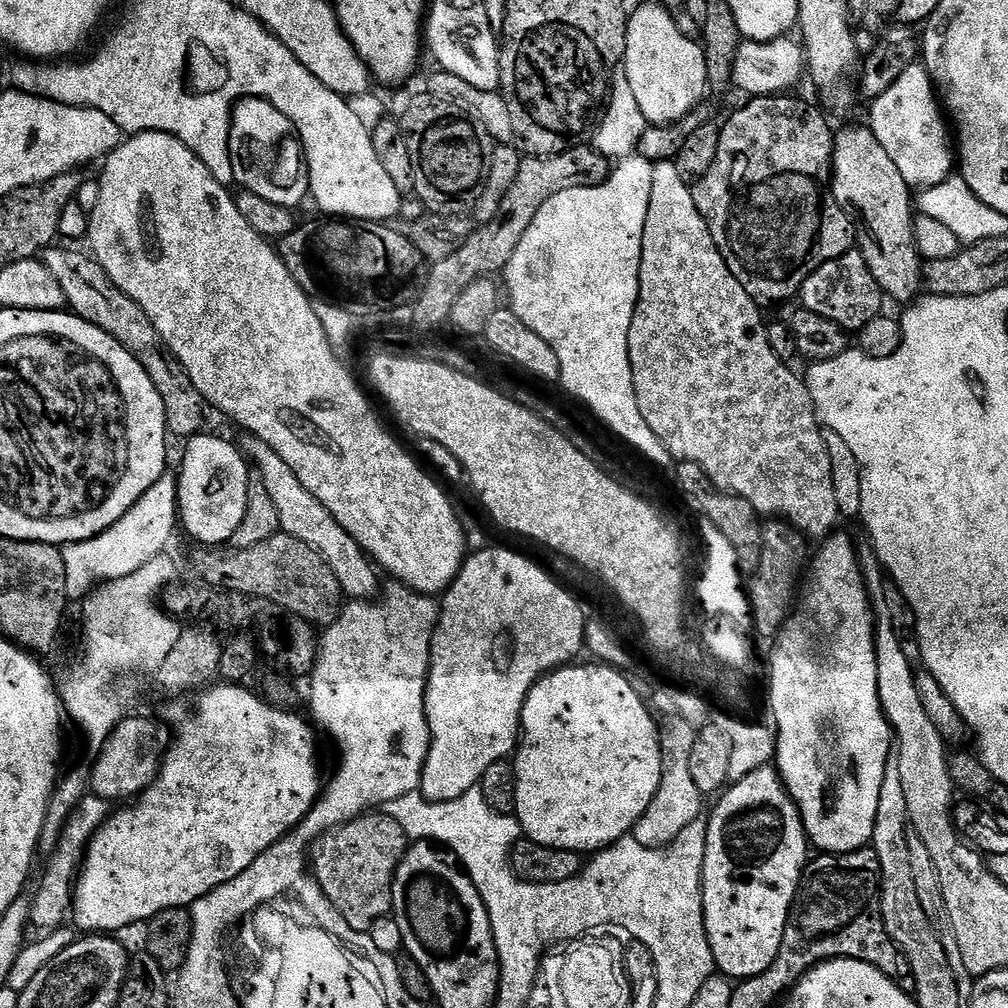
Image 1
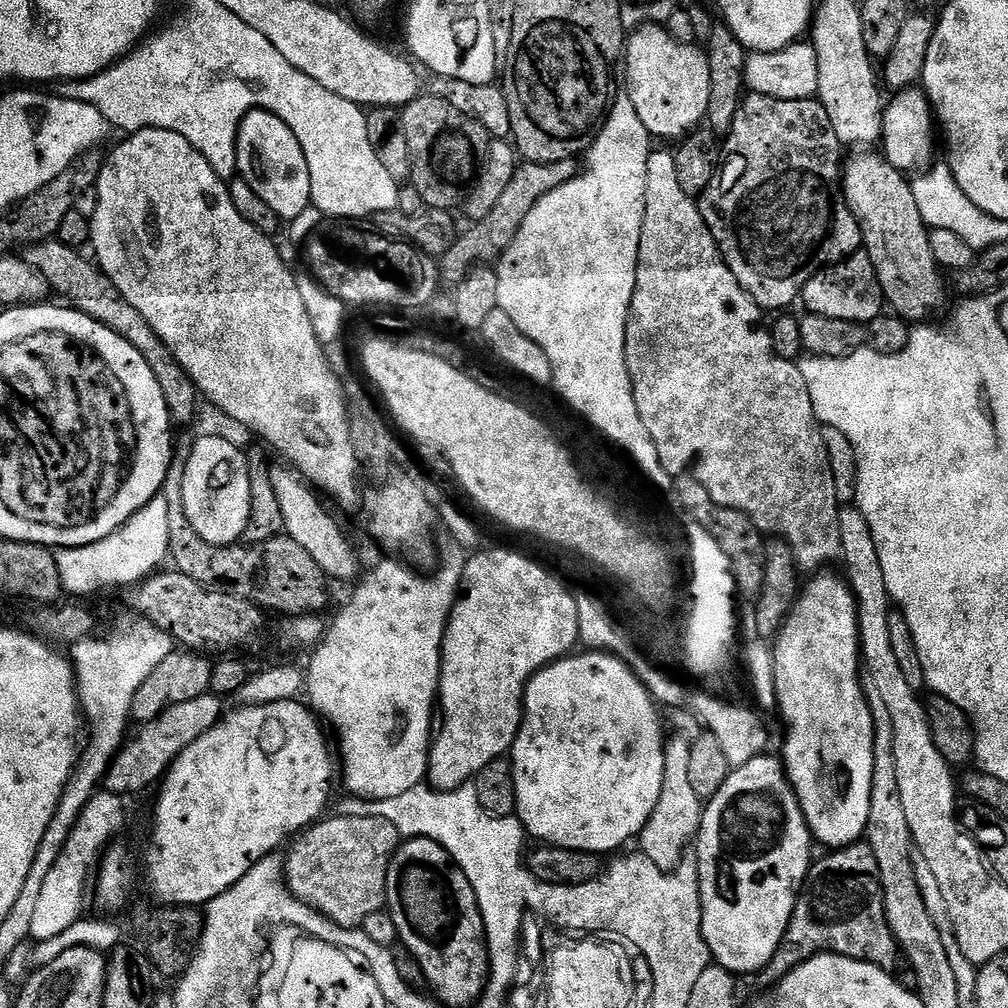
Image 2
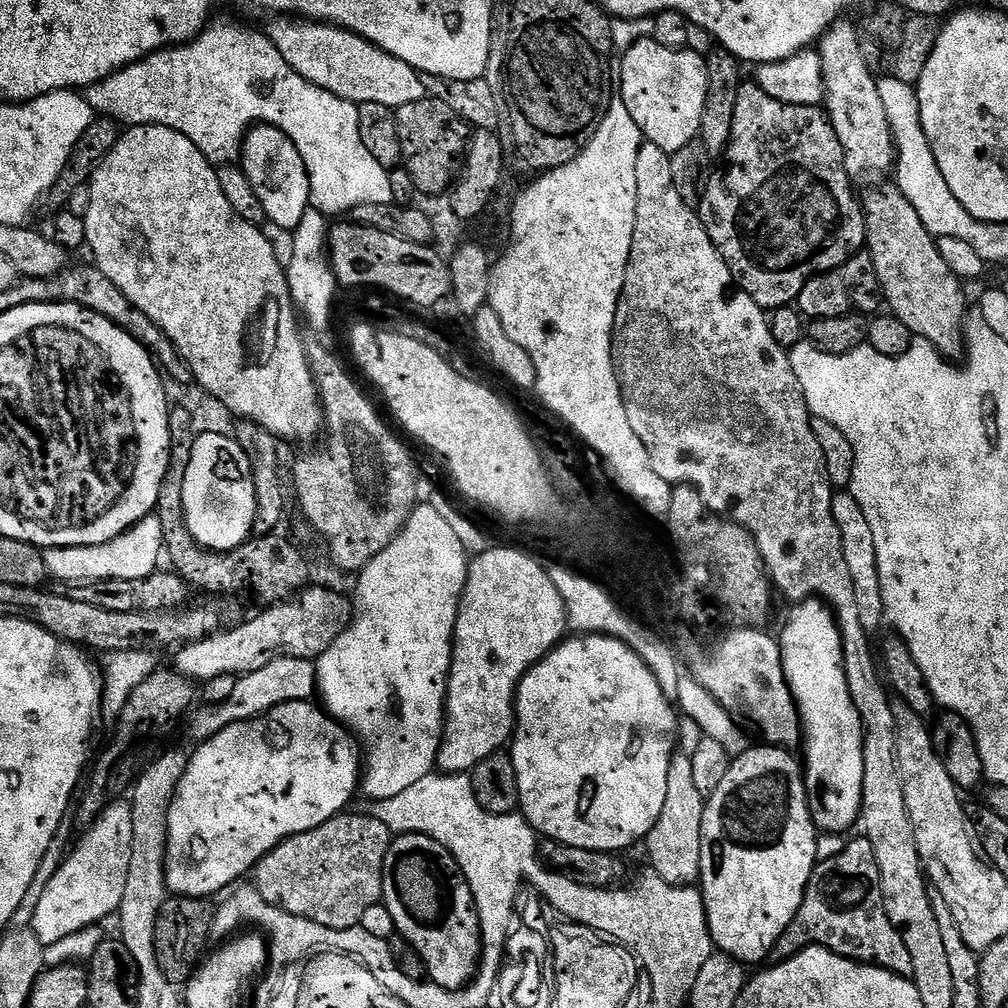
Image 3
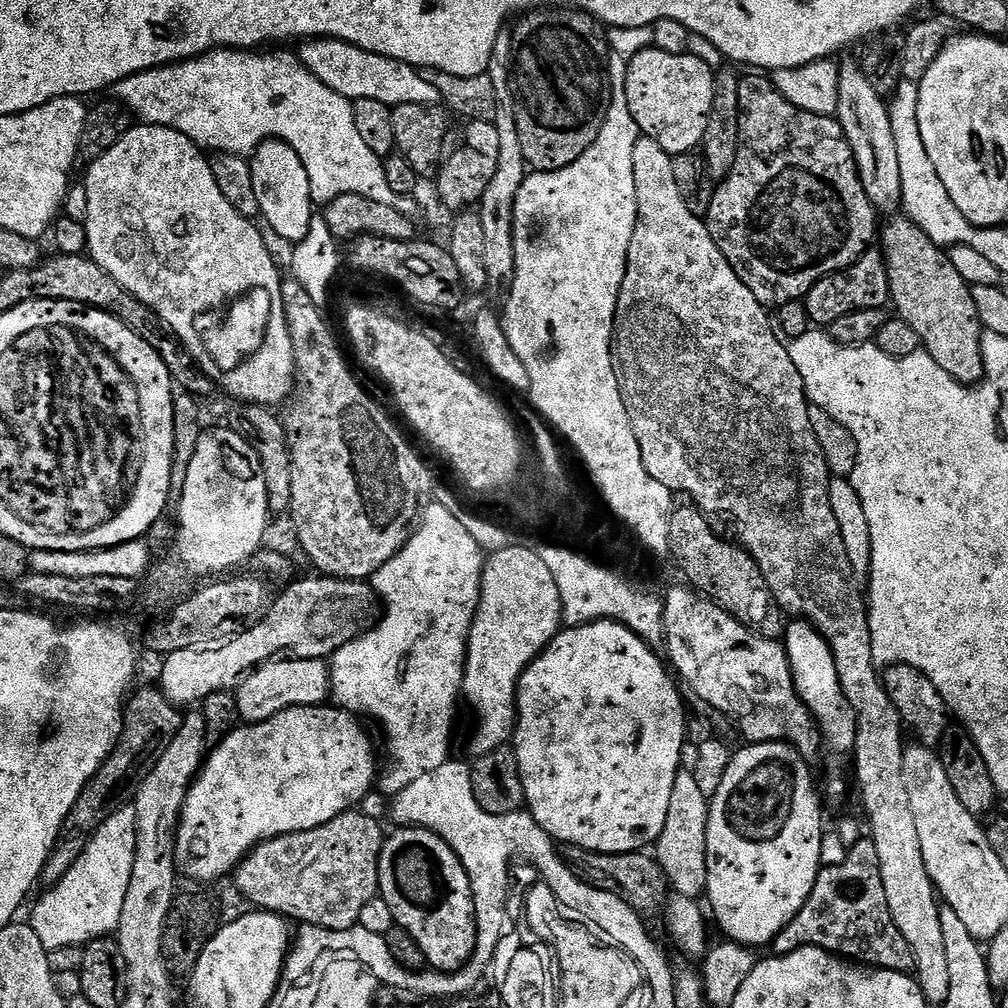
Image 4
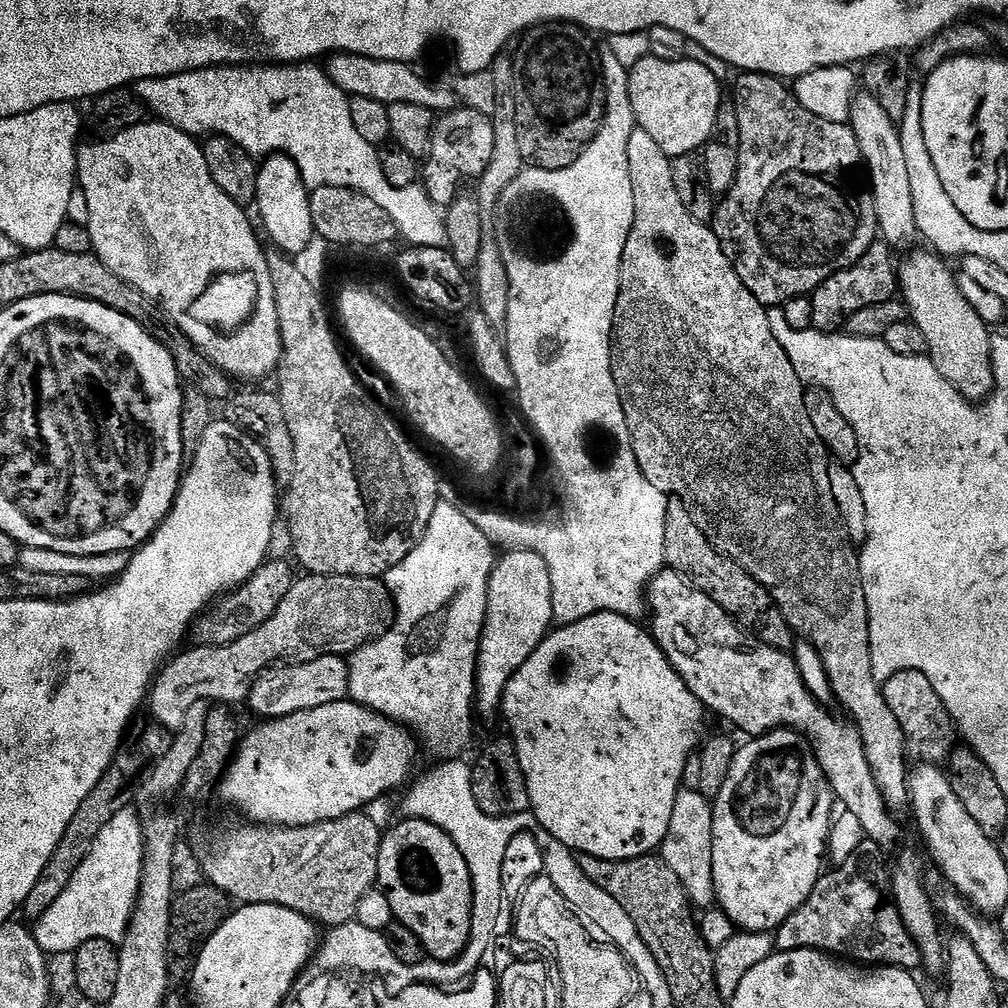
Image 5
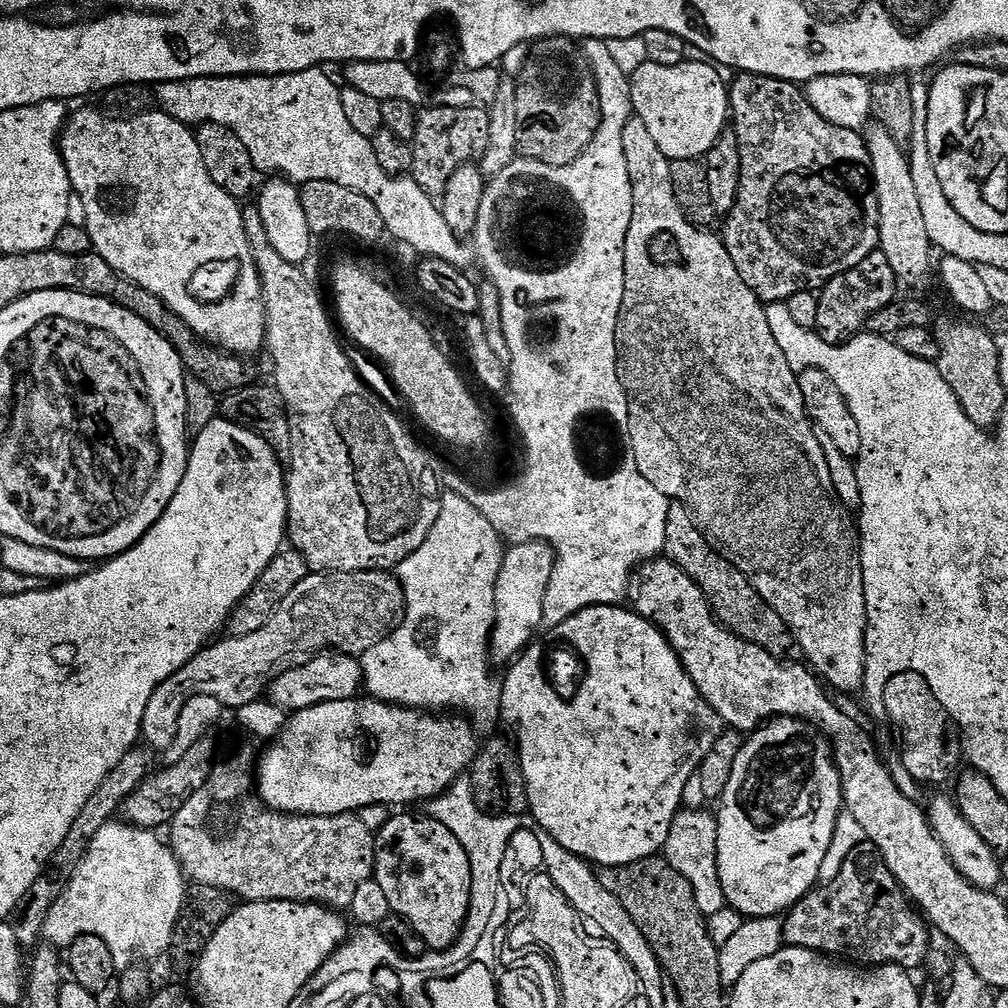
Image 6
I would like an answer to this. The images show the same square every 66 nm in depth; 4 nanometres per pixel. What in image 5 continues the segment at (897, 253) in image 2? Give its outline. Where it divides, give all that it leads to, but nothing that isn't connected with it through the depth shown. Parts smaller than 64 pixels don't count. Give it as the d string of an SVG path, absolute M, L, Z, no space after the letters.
M932 250L926 252L916 252L908 261L901 263L898 268L898 292L902 297L905 306L908 308L908 314L912 323L922 330L926 338L928 347L928 356L932 365L962 394L966 399L973 402L983 402L992 395L996 388L996 379L994 378L994 362L992 361L992 337L990 325L982 322L978 314L974 311L974 306L966 302L965 295L960 289L960 282L957 273L952 273L952 268L944 256L937 254Z

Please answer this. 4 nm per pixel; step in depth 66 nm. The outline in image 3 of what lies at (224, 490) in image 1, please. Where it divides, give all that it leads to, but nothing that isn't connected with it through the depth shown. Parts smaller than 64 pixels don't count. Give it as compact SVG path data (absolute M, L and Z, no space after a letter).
M221 434L197 436L182 500L190 534L201 547L212 552L230 552L249 541L256 521L256 494L250 458L246 458L239 439Z

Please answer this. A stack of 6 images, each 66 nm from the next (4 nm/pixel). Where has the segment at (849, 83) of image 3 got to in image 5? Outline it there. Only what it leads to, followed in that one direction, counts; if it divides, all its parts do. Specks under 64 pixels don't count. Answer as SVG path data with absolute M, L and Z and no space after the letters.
M860 94L852 104L850 123L854 130L854 138L858 138L860 158L866 169L866 180L874 198L879 235L892 245L893 249L900 250L906 247L912 239L917 239L914 206L918 202L918 196L912 189L914 177L906 166L897 121L892 120L890 114L886 114L886 110L882 110L882 106L878 106L878 102L874 102L872 96Z

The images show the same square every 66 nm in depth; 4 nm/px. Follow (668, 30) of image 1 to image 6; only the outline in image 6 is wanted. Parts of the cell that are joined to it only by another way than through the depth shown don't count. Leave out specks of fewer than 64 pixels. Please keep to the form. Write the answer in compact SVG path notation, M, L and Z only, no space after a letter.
M684 61L676 66L660 66L647 62L630 77L634 115L646 122L658 150L668 160L700 160L726 130L730 88L712 64Z

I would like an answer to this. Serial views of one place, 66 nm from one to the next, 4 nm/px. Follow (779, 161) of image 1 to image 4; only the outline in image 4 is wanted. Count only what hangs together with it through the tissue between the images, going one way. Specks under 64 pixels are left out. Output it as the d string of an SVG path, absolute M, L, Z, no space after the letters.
M748 74L744 76L738 86L738 106L740 107L740 145L738 146L738 158L734 158L734 166L726 179L719 181L715 185L716 193L710 202L710 210L706 217L706 223L718 250L730 262L734 274L742 278L742 282L758 298L758 302L769 309L779 309L781 304L803 300L809 290L823 276L829 276L835 272L840 272L844 268L849 268L862 254L873 247L875 238L878 236L878 224L876 228L876 216L878 210L870 202L866 190L860 181L860 175L854 162L854 154L850 150L850 142L842 130L839 120L835 116L823 116L822 114L810 114L782 98L778 90L772 85L771 79L764 74Z

